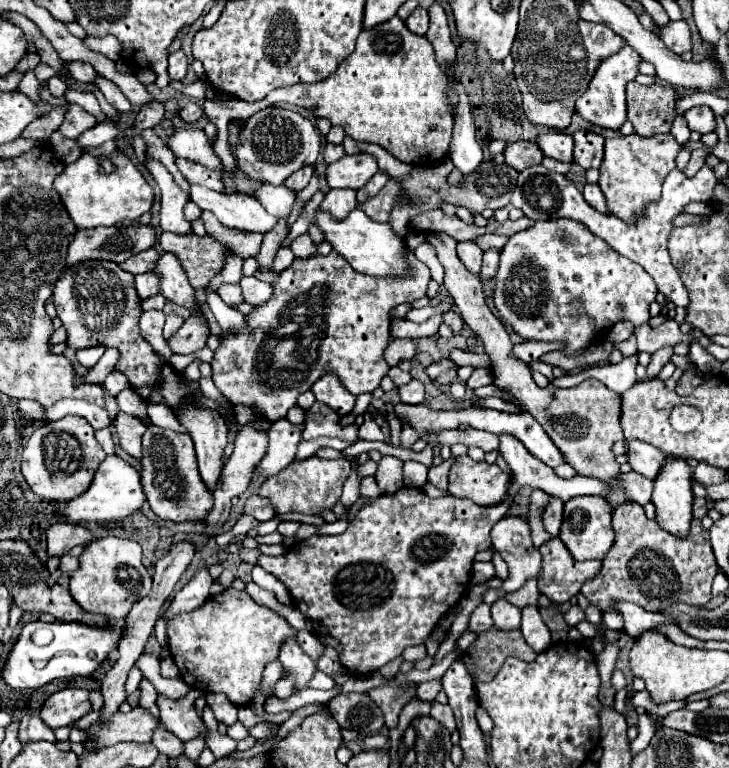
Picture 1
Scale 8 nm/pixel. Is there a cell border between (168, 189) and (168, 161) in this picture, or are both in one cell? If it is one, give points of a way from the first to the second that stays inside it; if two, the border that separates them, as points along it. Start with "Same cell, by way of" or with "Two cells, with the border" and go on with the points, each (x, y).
Two cells, with the border (146, 157), (163, 163), (173, 176), (175, 183), (189, 194)

